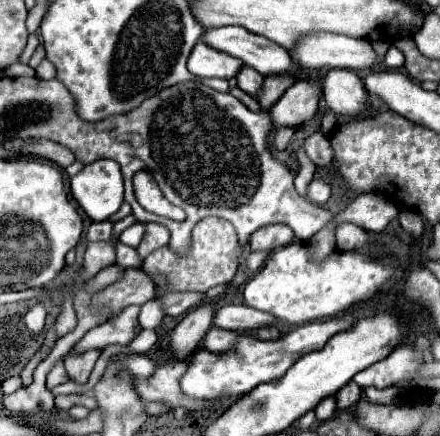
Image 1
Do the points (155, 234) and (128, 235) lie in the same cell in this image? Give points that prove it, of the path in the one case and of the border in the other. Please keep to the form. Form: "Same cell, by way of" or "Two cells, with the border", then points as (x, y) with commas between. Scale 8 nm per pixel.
Two cells, with the border (136, 249), (144, 240), (144, 235), (146, 232), (145, 224)

